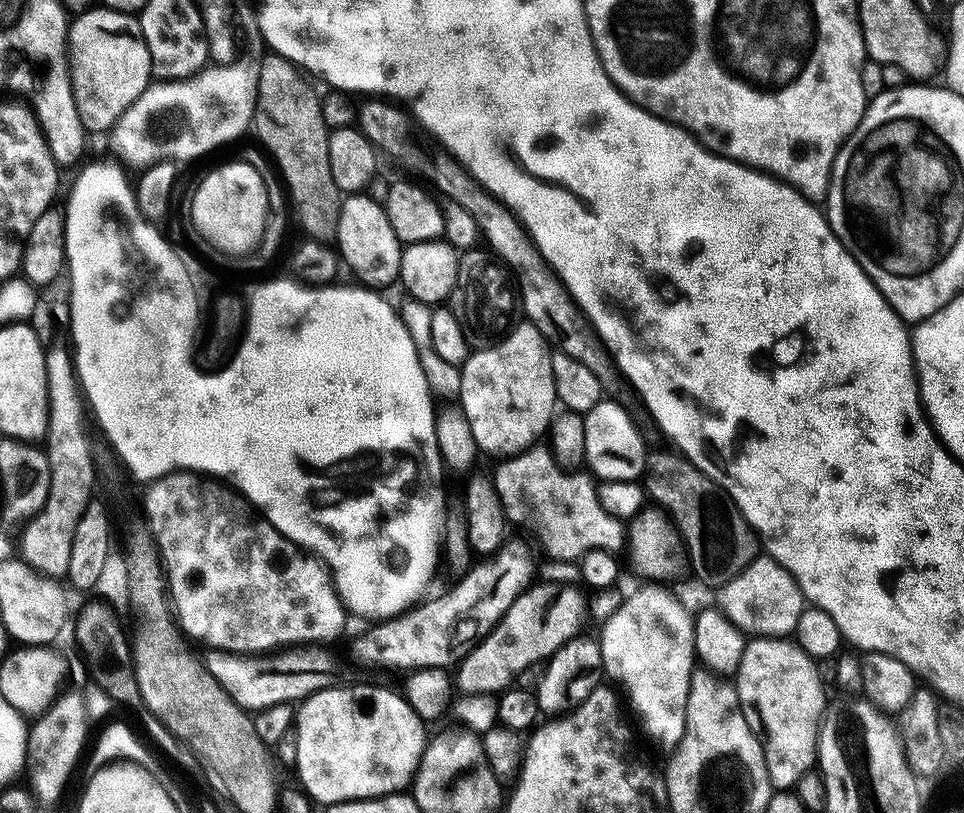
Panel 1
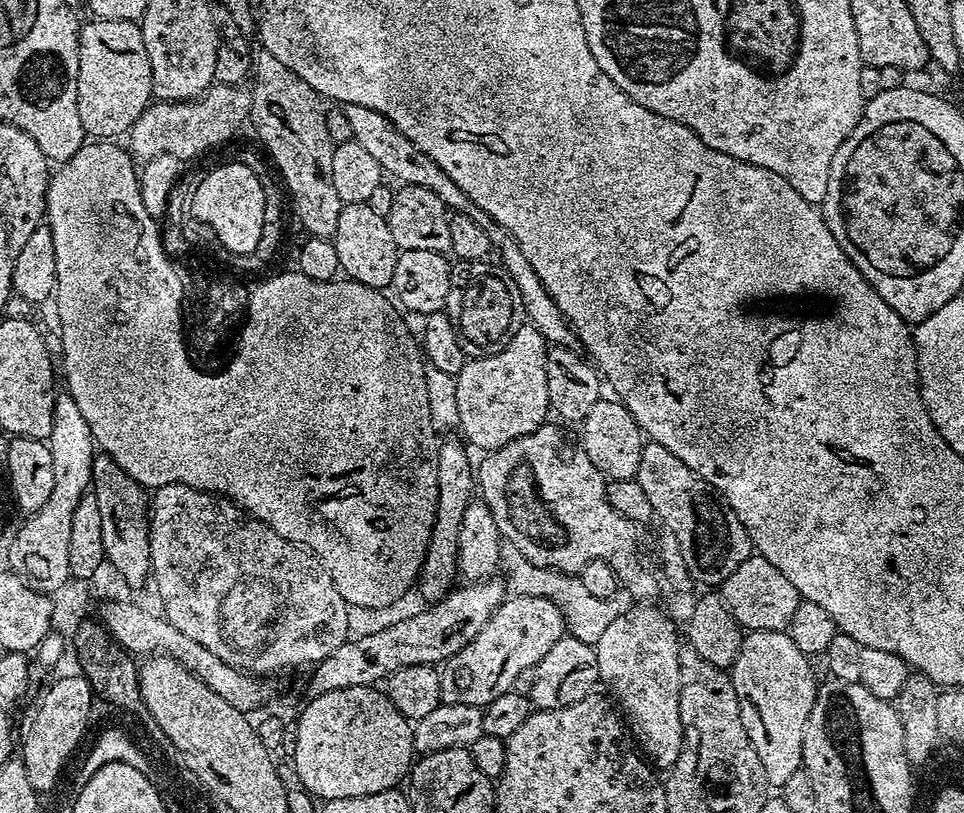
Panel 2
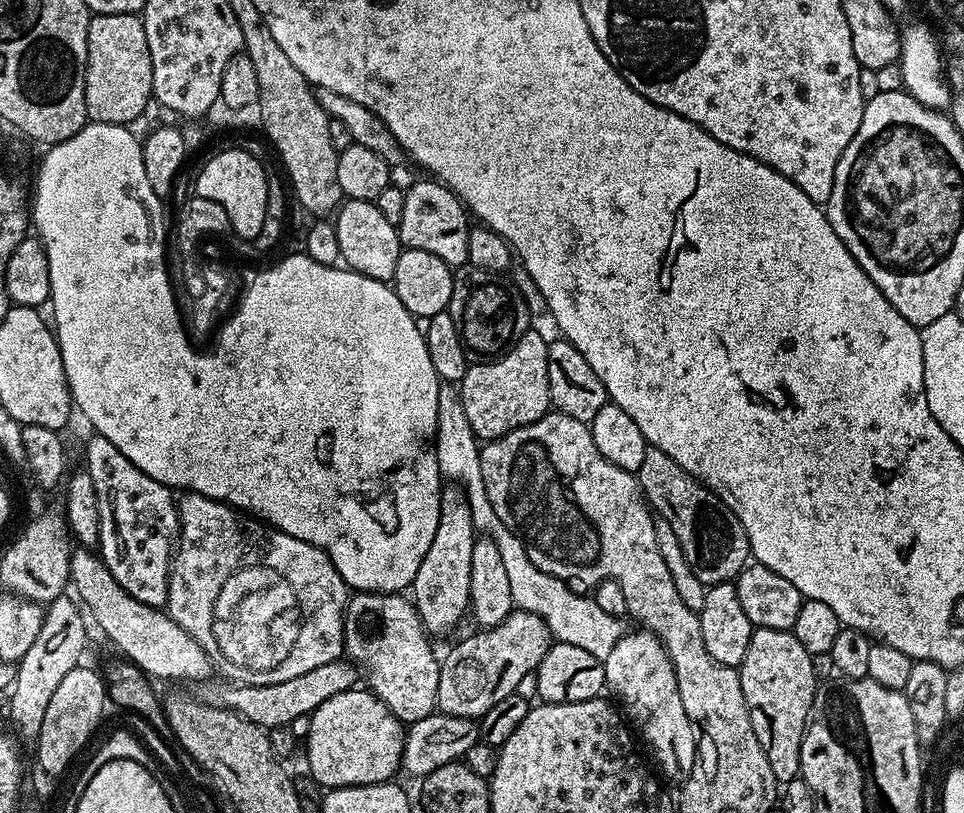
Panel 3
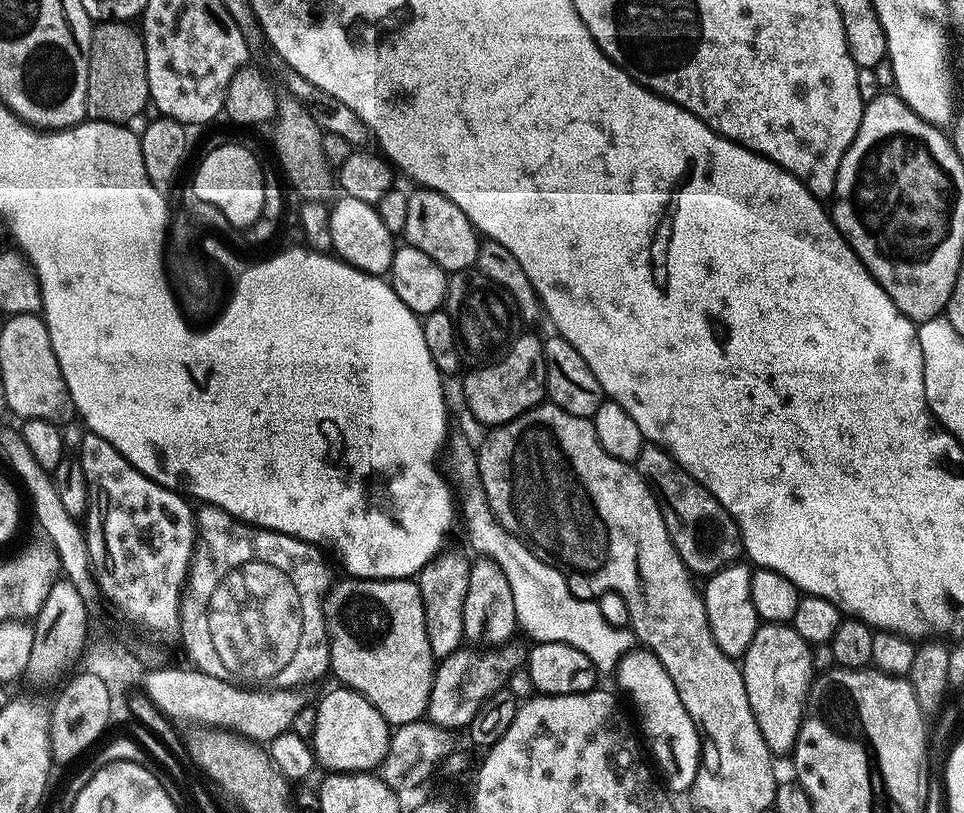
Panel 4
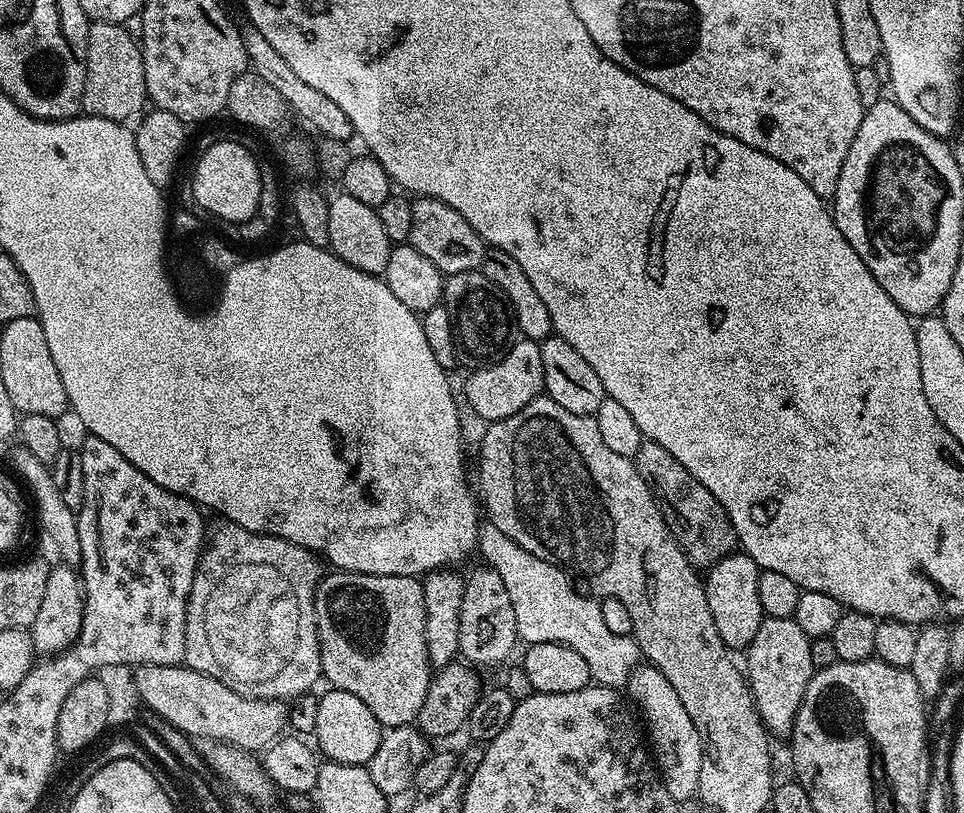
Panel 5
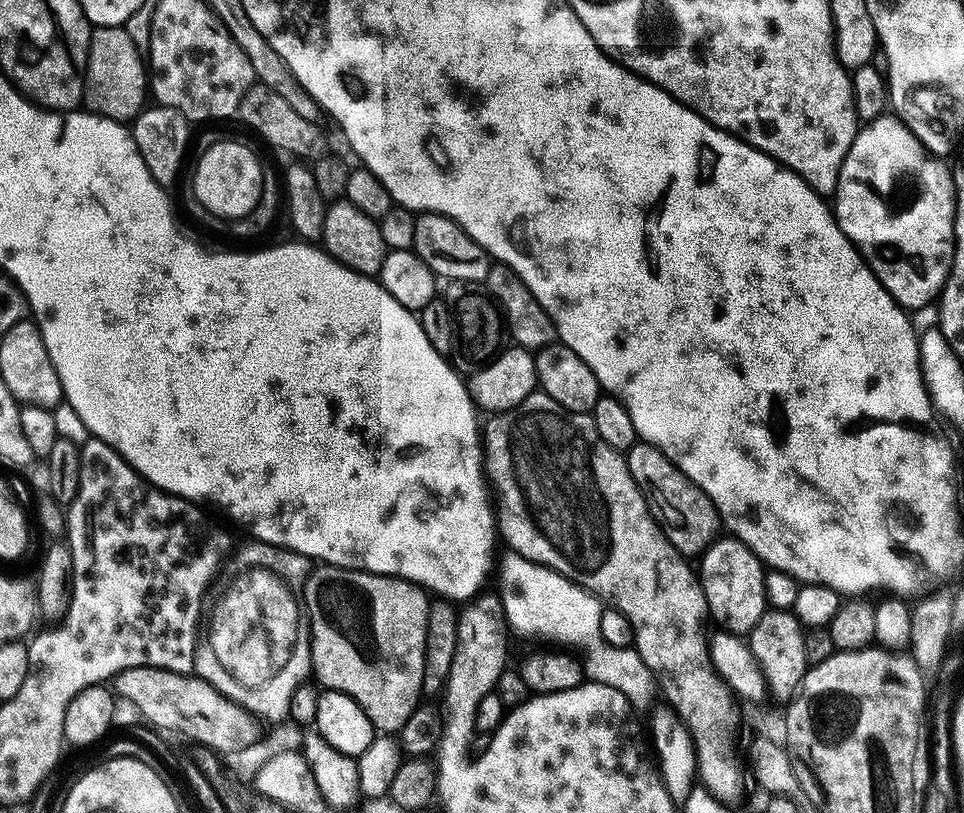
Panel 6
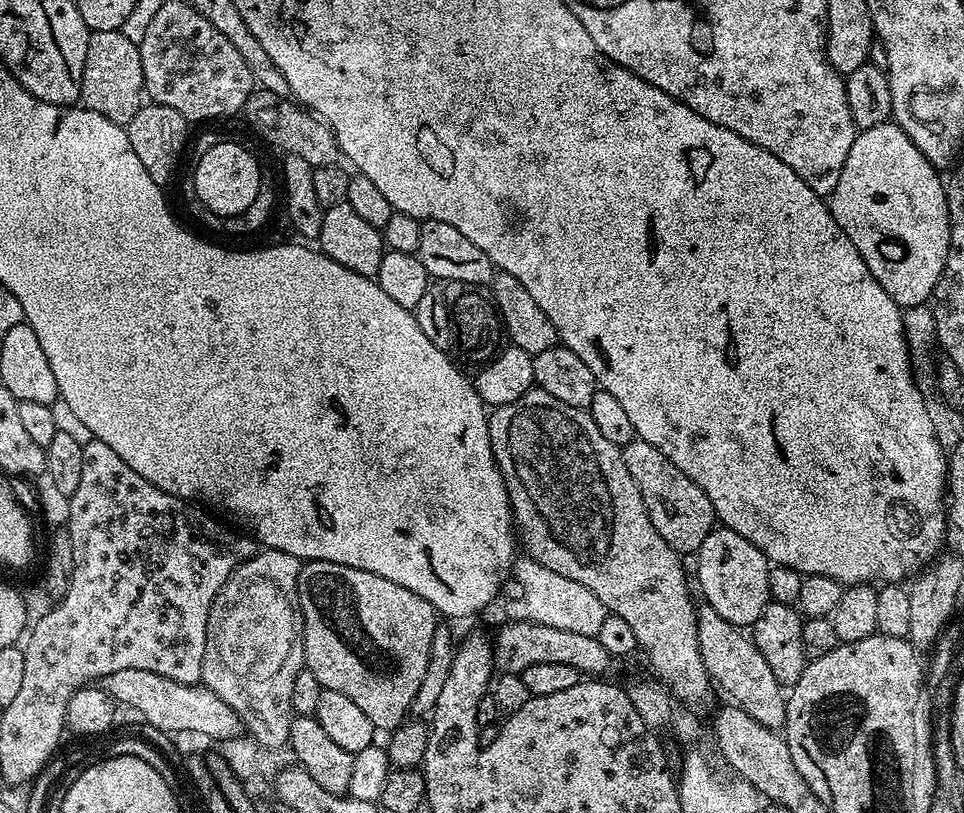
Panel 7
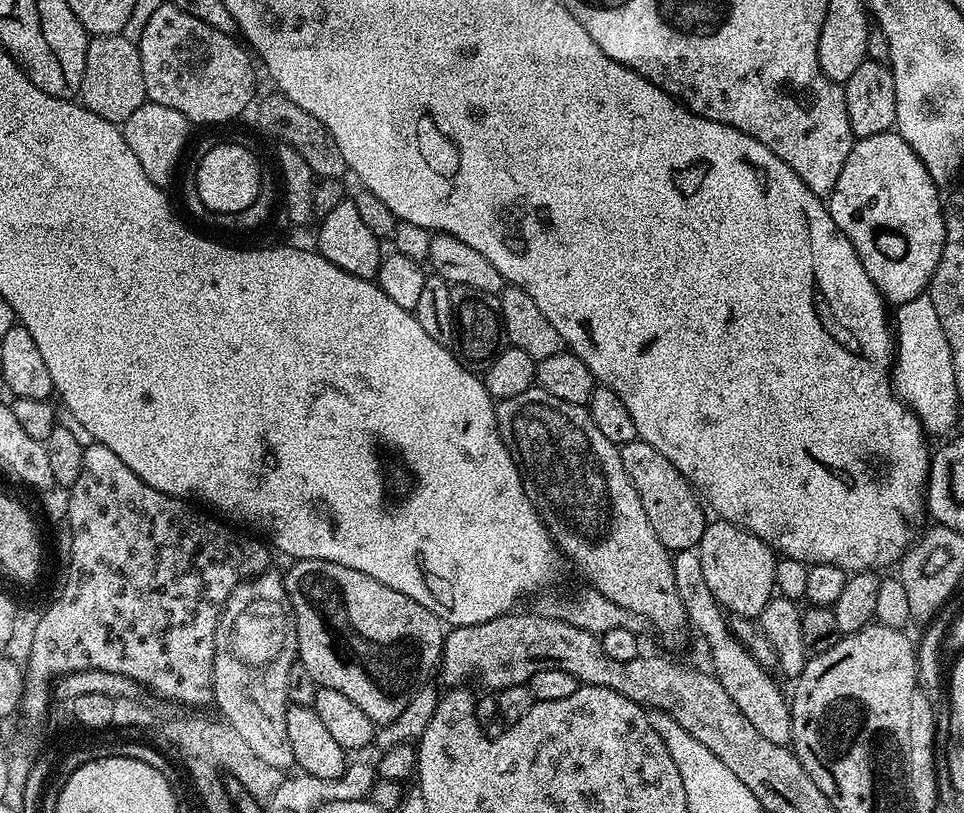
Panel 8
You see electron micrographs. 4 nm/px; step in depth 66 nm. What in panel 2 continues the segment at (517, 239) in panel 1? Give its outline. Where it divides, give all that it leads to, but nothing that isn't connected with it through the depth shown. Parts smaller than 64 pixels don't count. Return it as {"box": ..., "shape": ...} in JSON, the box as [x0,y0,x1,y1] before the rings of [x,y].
{"box":[343,104,574,345],"shape":[[[344,104],[343,109],[351,139],[357,140],[361,146],[365,147],[366,151],[380,163],[381,169],[387,175],[389,172],[400,184],[422,186],[426,190],[438,194],[438,198],[442,198],[442,202],[448,205],[453,213],[467,214],[472,217],[473,222],[492,240],[493,249],[497,253],[500,251],[500,256],[504,259],[503,271],[520,291],[523,315],[553,345],[571,345],[573,343],[571,340],[574,340],[572,325],[564,316],[564,311],[560,309],[555,297],[548,291],[547,285],[540,280],[535,266],[529,260],[527,253],[520,248],[520,243],[512,232],[497,222],[491,212],[485,211],[475,203],[454,178],[450,178],[450,174],[446,174],[446,170],[442,170],[442,166],[438,166],[438,162],[434,162],[434,158],[430,158],[425,152],[418,150],[418,146],[414,146],[414,142],[410,142],[410,138],[406,138],[406,134],[402,134],[402,130],[395,125],[391,117],[384,116],[378,110],[361,104]]]}

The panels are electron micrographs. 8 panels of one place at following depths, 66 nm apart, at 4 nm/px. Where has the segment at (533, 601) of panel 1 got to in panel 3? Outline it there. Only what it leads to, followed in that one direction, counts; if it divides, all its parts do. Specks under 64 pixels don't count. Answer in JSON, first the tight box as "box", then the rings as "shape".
{"box":[436,608,552,719],"shape":[[[517,608],[498,626],[476,632],[441,659],[436,705],[447,716],[481,719],[492,706],[515,693],[519,679],[536,670],[552,645],[544,619]]]}

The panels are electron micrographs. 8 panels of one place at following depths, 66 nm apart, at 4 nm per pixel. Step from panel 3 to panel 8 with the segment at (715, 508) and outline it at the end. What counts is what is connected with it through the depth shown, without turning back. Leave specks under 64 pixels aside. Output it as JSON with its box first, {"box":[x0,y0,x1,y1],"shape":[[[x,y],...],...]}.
{"box":[619,438,706,553],"shape":[[[637,438],[619,445],[619,450],[622,466],[626,466],[626,474],[630,482],[634,482],[638,498],[642,498],[642,510],[646,510],[650,526],[654,526],[654,534],[658,534],[660,541],[673,553],[695,549],[706,527],[706,508],[697,489],[676,469],[674,462],[670,462],[670,458],[663,456],[652,444]]]}

